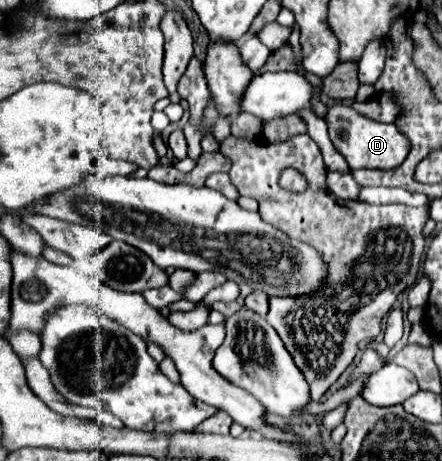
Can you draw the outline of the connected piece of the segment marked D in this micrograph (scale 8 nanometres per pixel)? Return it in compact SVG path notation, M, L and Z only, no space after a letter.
M342 103L332 105L328 109L326 123L328 123L328 133L334 149L348 161L350 169L390 169L400 165L408 155L410 143L394 125L372 121L356 113L348 105Z

